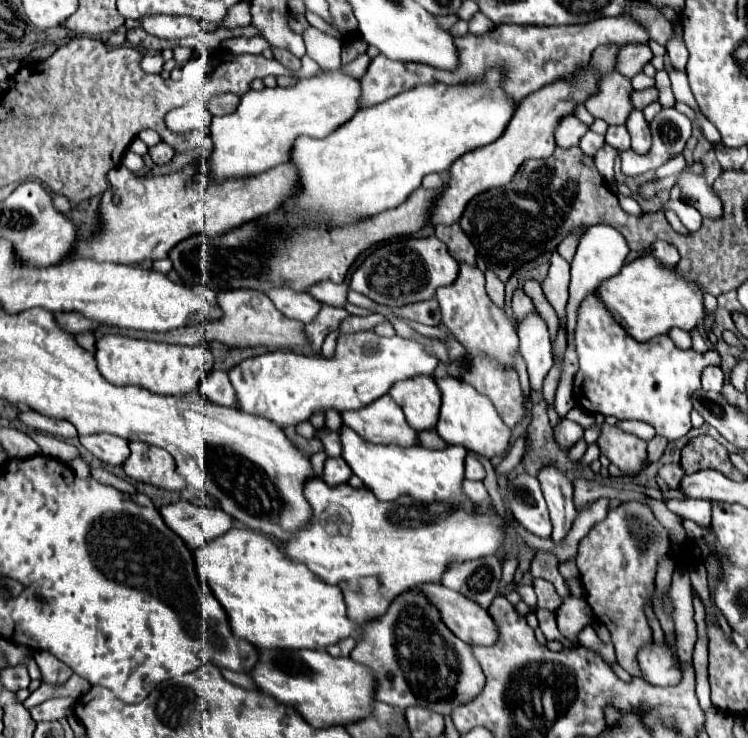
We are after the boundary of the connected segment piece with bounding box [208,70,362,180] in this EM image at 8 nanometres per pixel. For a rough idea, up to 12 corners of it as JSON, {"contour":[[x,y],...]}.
{"contour":[[342,70],[246,92],[212,120],[214,180],[288,162],[358,112]]}

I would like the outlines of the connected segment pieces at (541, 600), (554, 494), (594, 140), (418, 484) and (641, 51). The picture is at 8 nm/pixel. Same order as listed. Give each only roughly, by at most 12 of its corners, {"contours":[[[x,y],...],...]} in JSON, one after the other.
{"contours":[[[542,578],[532,586],[540,608],[556,610],[560,596],[554,586]],[[554,464],[538,480],[550,508],[552,540],[562,542],[578,514],[572,482]],[[589,129],[579,147],[593,157],[604,145],[605,137]],[[340,428],[342,458],[380,500],[470,504],[462,446],[372,444]],[[626,44],[614,70],[632,78],[650,60],[646,44]]]}

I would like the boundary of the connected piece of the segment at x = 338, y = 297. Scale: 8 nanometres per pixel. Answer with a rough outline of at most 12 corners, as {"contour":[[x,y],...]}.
{"contour":[[318,282],[310,296],[320,304],[344,306],[348,284]]}

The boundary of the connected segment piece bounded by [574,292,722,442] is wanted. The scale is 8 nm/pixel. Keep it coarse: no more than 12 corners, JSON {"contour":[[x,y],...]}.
{"contour":[[588,294],[576,404],[674,442],[720,354],[636,342]]}

